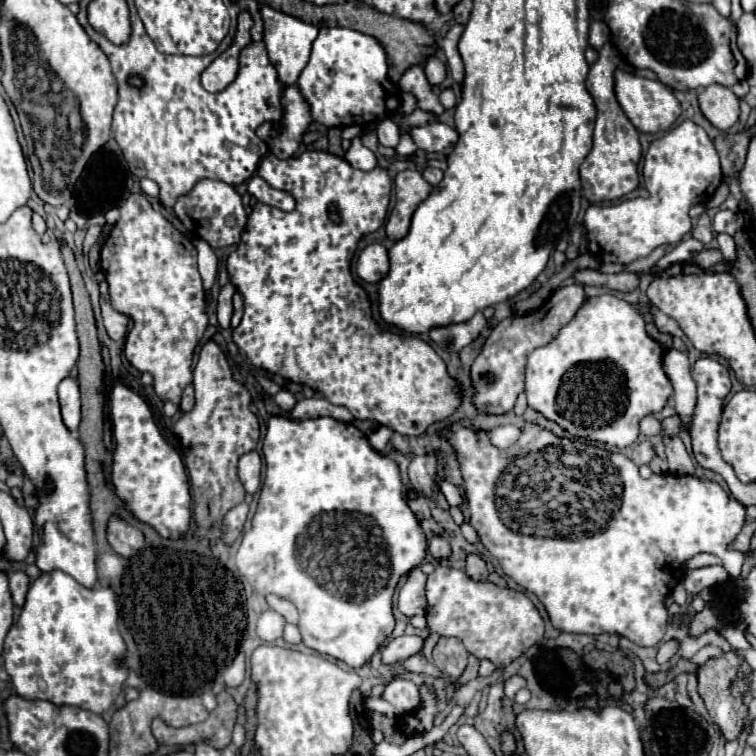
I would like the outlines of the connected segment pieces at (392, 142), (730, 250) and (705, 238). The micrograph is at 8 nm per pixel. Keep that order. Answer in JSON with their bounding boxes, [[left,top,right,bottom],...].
[[376,119,400,147],[717,233,735,263],[691,213,711,243]]

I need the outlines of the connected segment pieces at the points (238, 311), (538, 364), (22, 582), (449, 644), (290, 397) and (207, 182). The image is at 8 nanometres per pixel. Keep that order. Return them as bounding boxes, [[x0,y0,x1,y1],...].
[[231,293,243,329],[525,295,673,447],[9,571,29,607],[433,637,467,681],[273,389,297,412],[175,179,247,249]]

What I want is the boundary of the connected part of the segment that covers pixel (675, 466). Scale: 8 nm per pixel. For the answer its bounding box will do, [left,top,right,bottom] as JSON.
[663,437,695,475]

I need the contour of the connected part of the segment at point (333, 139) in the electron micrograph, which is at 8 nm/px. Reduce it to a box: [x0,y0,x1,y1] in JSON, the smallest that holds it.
[327,127,343,157]

